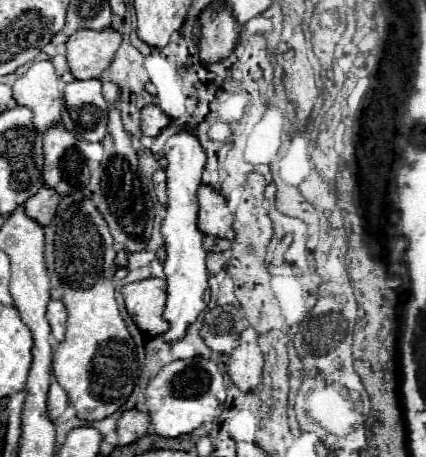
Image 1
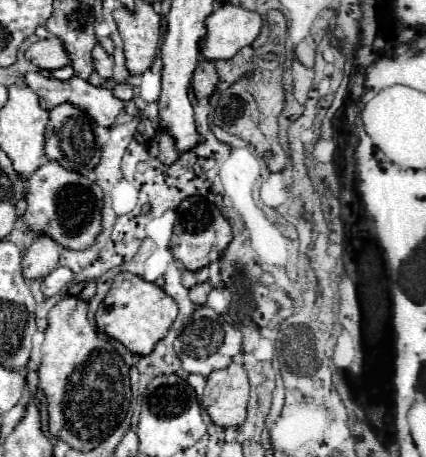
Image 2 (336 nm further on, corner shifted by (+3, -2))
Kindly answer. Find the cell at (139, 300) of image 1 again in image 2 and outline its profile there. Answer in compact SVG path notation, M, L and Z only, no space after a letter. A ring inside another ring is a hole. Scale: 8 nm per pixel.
M119 273L97 309L97 325L109 337L121 341L131 353L149 355L159 339L163 339L177 317L177 303L155 283L147 283L145 279L133 273Z

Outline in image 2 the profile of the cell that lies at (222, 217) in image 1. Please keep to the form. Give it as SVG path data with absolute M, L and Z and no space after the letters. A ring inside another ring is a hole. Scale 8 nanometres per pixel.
M187 197L177 207L177 221L175 221L173 237L171 237L171 253L187 269L195 271L195 269L207 267L209 263L219 259L231 239L233 239L233 231L231 231L229 221L223 217L223 213L211 201L207 201L203 197Z

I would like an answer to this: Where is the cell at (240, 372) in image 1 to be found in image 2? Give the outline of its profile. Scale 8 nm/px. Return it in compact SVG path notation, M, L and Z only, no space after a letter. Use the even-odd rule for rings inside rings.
M229 363L225 369L213 371L207 377L207 387L203 395L203 405L221 427L241 425L247 413L249 381L247 371L241 363Z

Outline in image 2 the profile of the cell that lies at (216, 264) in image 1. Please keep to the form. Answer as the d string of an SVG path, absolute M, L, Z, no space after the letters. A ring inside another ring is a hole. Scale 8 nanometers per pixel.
M199 283L199 285L195 285L193 289L189 289L189 297L191 297L193 303L205 305L209 291L211 291L211 285L209 285L209 283Z

